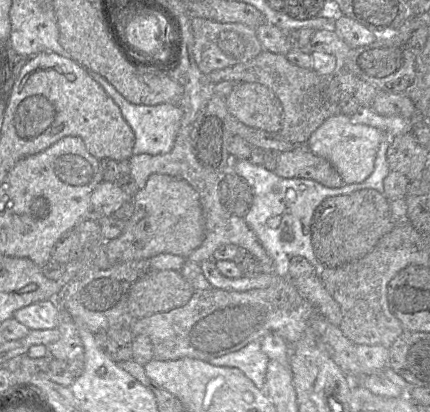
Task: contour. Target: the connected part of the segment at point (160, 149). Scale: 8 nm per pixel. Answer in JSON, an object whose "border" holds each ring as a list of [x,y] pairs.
{"border":[[[93,71],[88,74],[102,86],[106,93],[119,106],[121,113],[135,134],[133,155],[150,154],[159,155],[170,152],[174,146],[176,136],[184,116],[183,110],[178,104],[161,103],[157,105],[133,104],[126,100],[107,80]]]}

